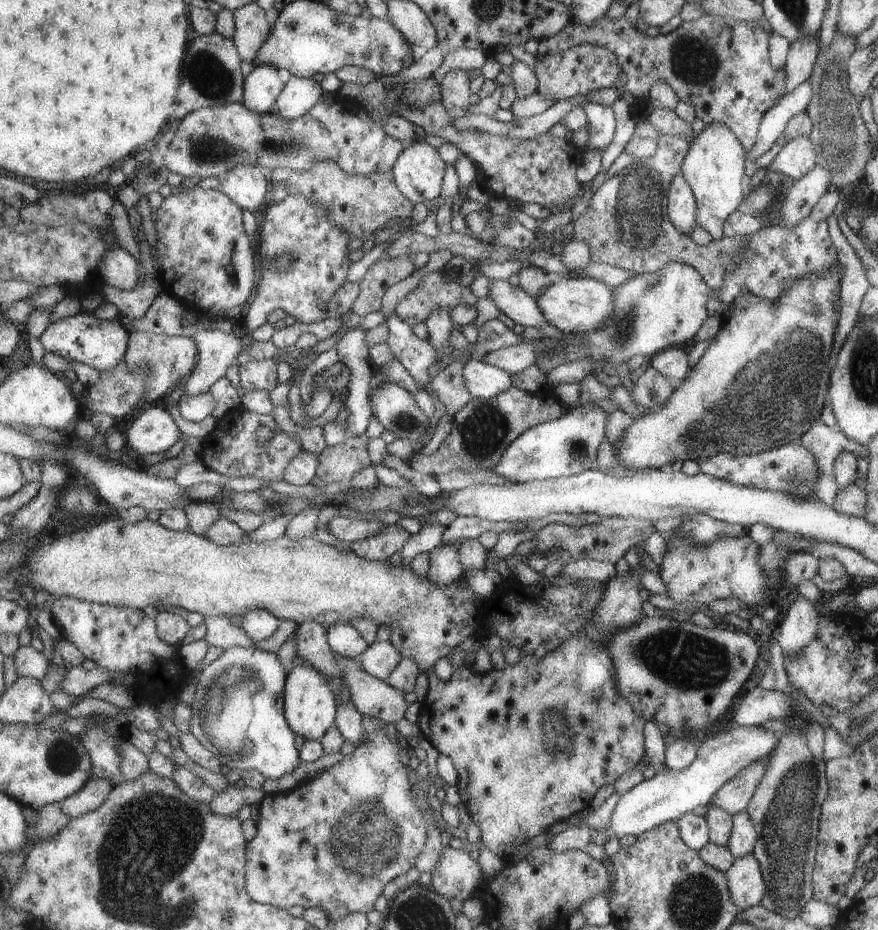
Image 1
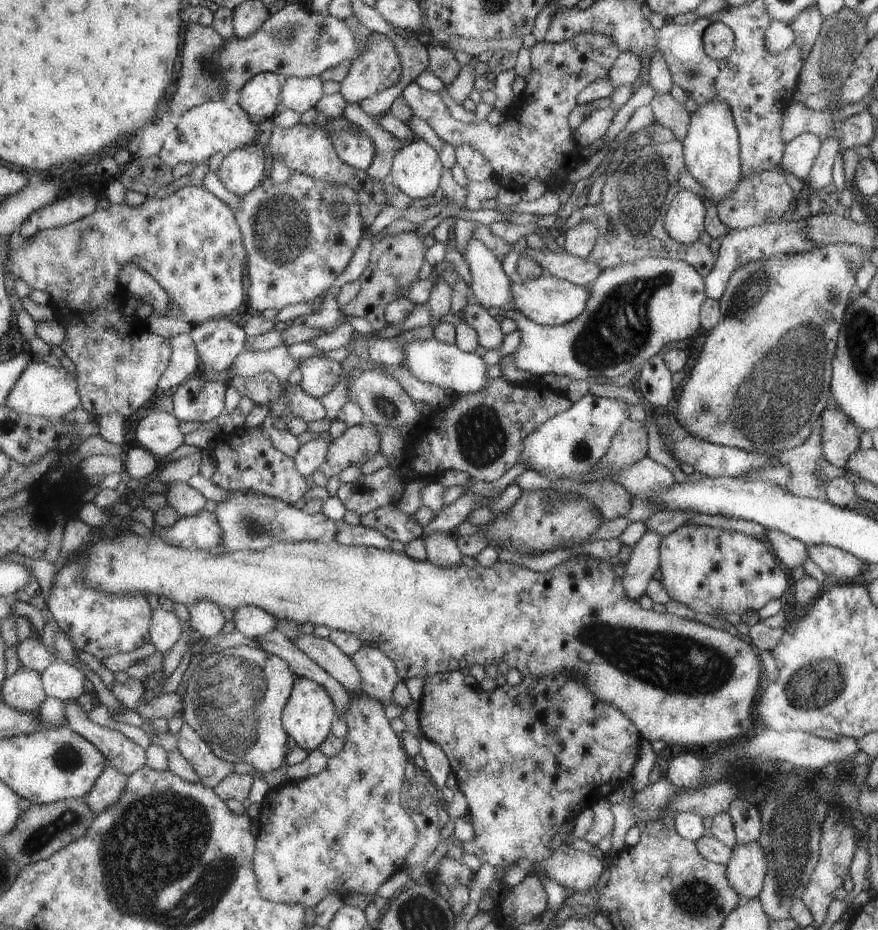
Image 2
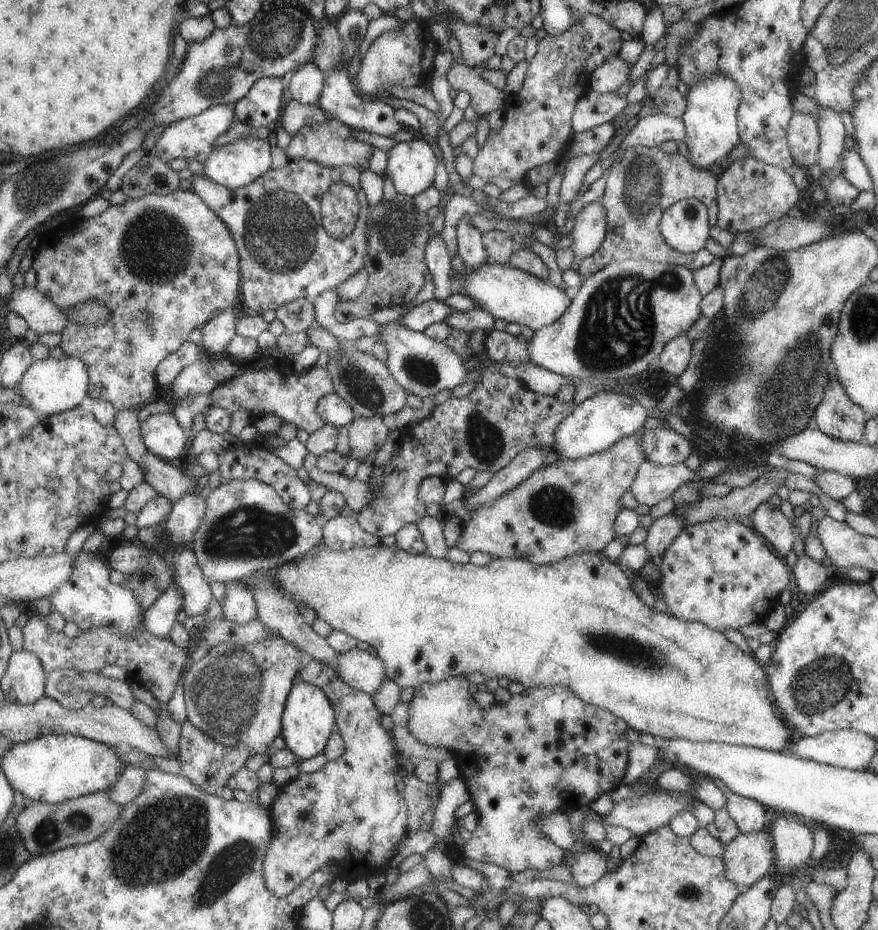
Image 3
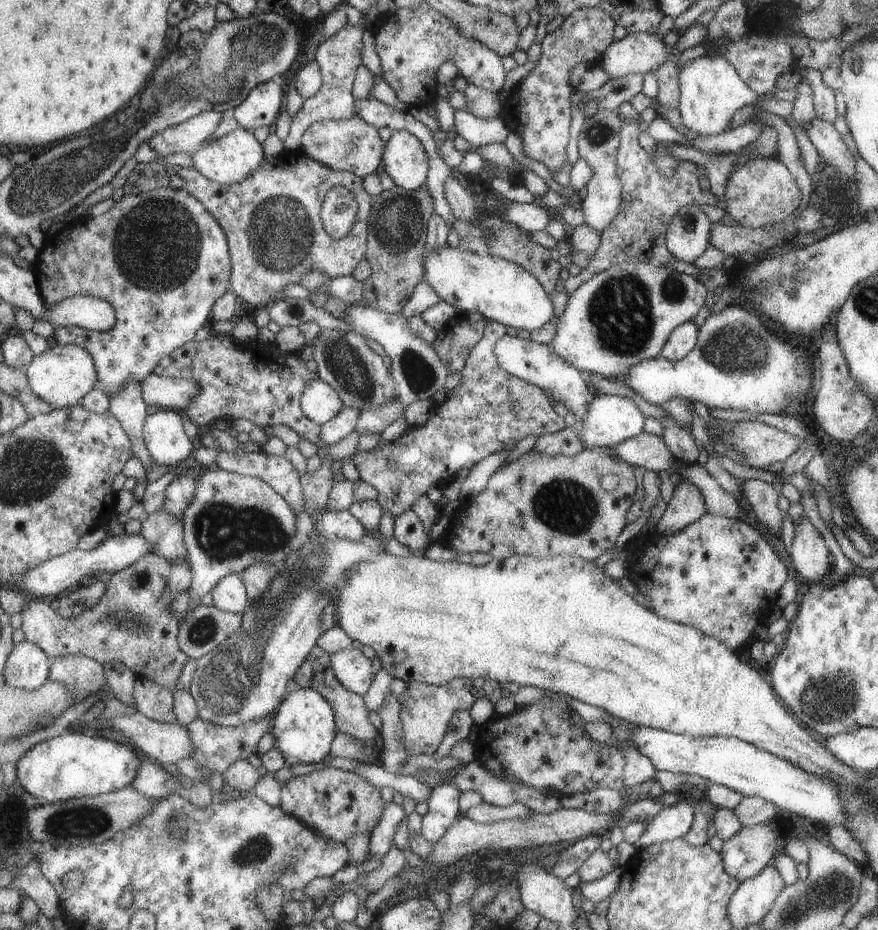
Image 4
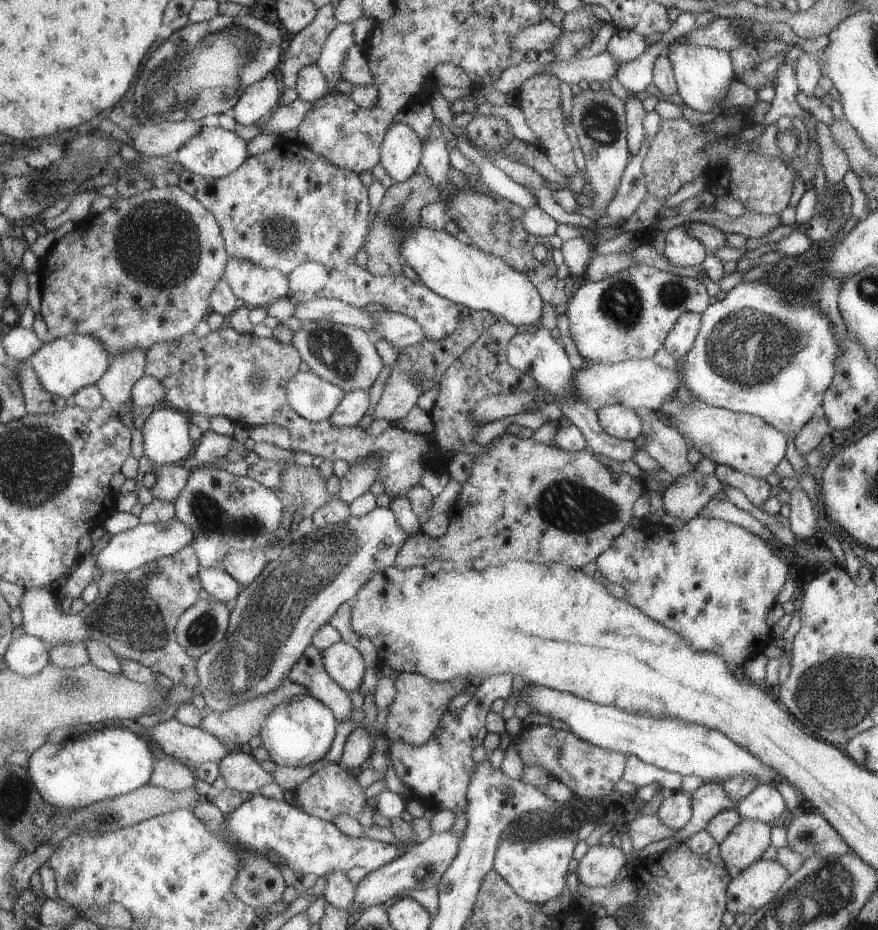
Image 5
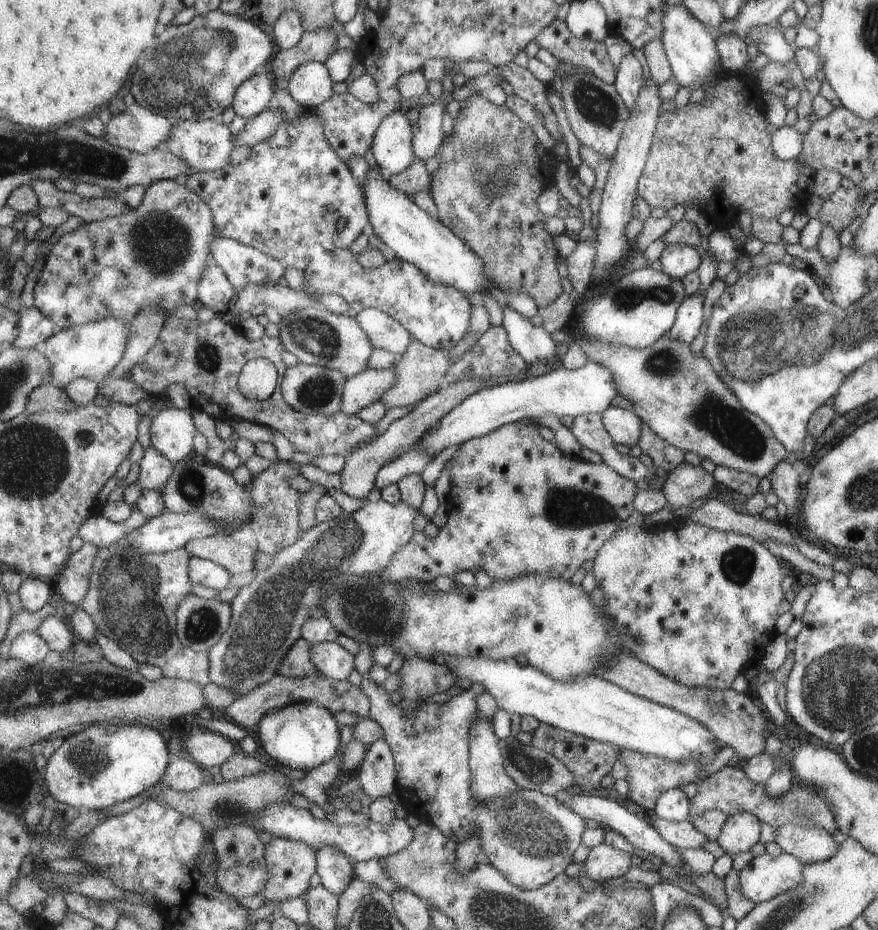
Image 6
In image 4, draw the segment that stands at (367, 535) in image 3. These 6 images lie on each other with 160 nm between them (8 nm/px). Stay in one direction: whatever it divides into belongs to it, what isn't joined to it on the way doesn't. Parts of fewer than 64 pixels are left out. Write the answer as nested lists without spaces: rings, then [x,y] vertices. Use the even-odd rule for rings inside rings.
[[[326,509],[316,518],[315,533],[320,538],[331,540],[342,538],[356,541],[364,537],[366,532],[365,525],[348,509],[339,512]]]

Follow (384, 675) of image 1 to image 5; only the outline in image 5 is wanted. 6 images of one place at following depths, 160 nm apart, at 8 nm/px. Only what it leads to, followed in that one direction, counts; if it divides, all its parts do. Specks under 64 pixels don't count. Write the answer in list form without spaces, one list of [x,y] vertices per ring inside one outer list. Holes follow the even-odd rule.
[[[341,640],[324,650],[324,661],[329,674],[347,692],[358,692],[366,675],[366,660],[358,648]]]

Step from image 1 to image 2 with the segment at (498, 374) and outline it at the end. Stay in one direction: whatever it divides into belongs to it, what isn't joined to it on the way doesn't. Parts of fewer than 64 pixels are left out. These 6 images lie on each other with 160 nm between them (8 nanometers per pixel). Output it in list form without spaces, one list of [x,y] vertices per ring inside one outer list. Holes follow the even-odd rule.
[[[435,336],[432,339],[406,343],[404,353],[406,354],[406,359],[401,366],[408,368],[413,376],[416,376],[424,383],[433,383],[449,389],[455,395],[477,392],[485,388],[490,379],[487,376],[487,368],[489,366],[483,362],[481,356],[477,355],[477,353],[463,352],[455,344],[441,342]]]

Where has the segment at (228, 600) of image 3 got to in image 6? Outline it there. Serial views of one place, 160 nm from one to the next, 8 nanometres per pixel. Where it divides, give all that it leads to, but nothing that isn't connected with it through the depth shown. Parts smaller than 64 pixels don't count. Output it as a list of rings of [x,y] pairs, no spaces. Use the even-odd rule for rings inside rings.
[[[192,557],[190,560],[190,577],[193,584],[199,584],[205,588],[214,588],[219,592],[229,588],[231,573],[220,564],[209,559]]]

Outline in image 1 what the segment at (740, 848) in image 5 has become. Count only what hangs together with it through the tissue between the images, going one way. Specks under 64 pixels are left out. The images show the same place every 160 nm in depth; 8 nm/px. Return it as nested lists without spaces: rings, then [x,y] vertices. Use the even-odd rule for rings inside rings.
[[[752,853],[734,857],[725,873],[730,900],[739,910],[761,904],[766,884],[763,884],[761,865]]]

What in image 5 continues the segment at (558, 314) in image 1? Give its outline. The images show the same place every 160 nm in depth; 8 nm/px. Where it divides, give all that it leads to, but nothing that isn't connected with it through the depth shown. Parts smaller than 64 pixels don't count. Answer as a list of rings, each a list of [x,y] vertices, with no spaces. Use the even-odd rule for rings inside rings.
[[[424,225],[407,231],[400,238],[400,251],[406,264],[418,274],[419,280],[438,295],[478,311],[496,314],[520,329],[541,320],[546,302],[535,283],[515,270],[501,257],[485,252],[475,244],[464,244],[449,231],[433,230]]]

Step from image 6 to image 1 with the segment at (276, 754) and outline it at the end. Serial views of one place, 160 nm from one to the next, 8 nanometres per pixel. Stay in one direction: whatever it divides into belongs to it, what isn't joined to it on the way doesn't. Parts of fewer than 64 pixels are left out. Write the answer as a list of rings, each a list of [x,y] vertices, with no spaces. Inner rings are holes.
[[[294,664],[288,673],[285,689],[286,719],[295,734],[319,741],[333,726],[338,714],[338,702],[328,678],[311,664]]]

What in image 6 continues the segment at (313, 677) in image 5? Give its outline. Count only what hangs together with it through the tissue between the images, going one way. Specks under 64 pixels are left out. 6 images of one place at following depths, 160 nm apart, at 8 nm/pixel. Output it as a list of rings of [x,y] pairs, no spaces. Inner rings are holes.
[[[302,636],[298,638],[297,643],[290,648],[290,651],[283,659],[278,673],[286,677],[303,678],[311,675],[323,675],[312,661],[311,647],[314,644],[305,640]]]

